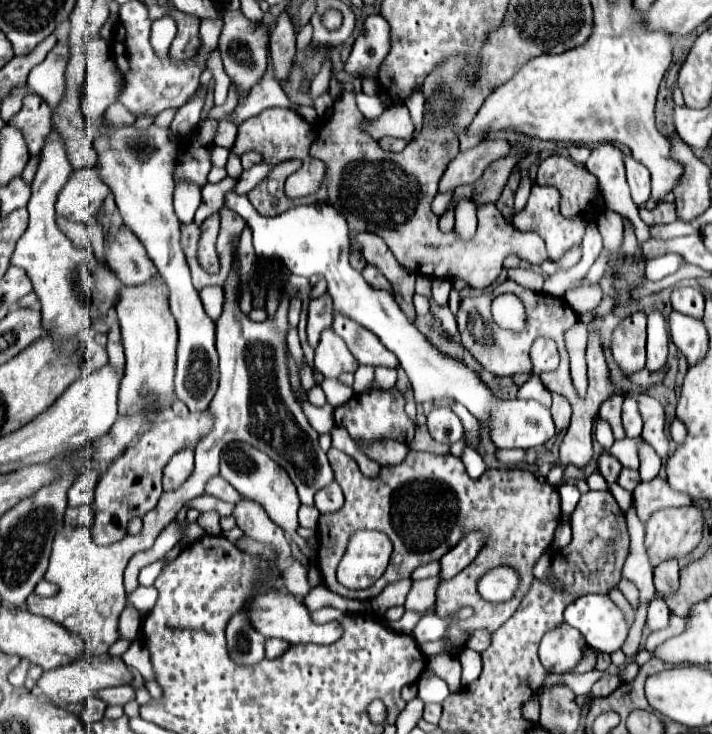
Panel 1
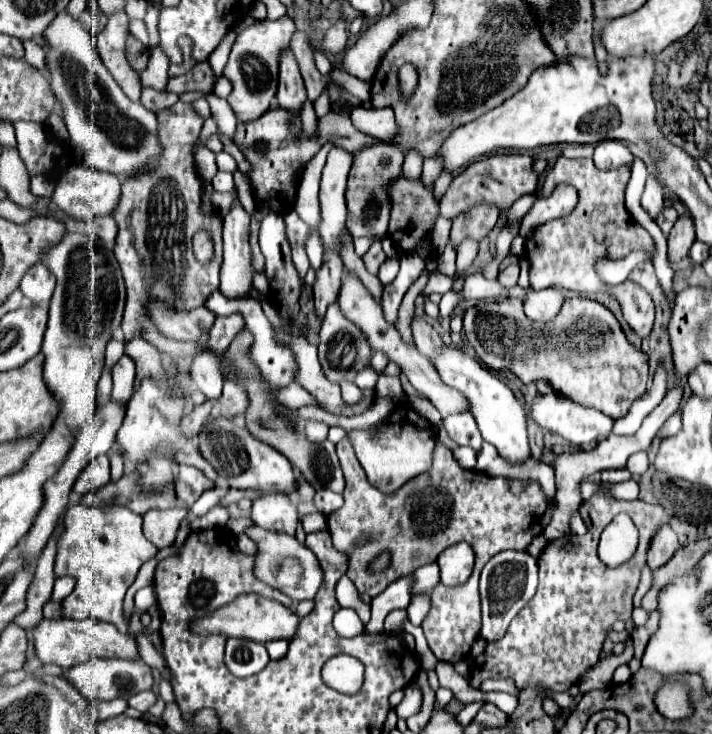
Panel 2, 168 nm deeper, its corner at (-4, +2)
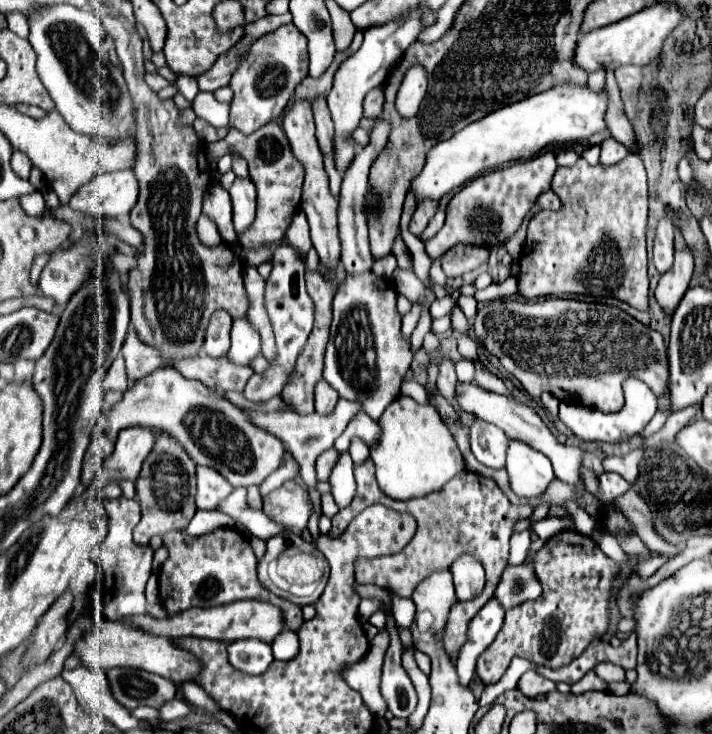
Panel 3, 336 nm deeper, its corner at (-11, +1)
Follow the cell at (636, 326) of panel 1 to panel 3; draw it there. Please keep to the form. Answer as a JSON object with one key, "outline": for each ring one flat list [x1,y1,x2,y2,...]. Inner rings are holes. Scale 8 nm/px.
{"outline":[[630,153,612,167,588,165,582,157,574,167,558,167,552,179,552,191,560,195,562,209,538,213,528,225,528,239,518,261,518,295,524,299,562,297,562,295,594,295,616,297,644,311,648,295,634,295,634,263,646,265,646,217,648,217,648,185,646,169,638,155]]}

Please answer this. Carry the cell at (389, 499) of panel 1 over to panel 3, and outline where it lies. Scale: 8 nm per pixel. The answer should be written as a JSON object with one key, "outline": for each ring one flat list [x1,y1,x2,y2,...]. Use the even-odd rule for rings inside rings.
{"outline":[[366,459,362,465,354,467,354,477,358,483,358,493,346,509,338,511,336,517,332,517,332,529,328,533,330,537,338,537,338,533,342,533,344,527,348,527,350,521,372,503,384,503,396,511,410,513,418,521,418,533,400,553,378,557,378,559,362,559,354,563,354,575,358,583,378,585,382,589,392,589,400,597,410,597,412,589,416,589,416,585,422,579,426,579,432,573,446,571,460,555,472,555,486,569,484,591,478,597,470,601,458,601,452,607,444,643,446,643,446,649,456,657,456,653,460,651,460,645,464,643,468,621,476,615,476,611,480,611,486,605,488,599,494,597,494,589,508,561,508,541,512,535,512,525,518,519,530,517,532,507,512,505,492,479,472,471,464,471,460,473,460,477,454,477,452,481,448,481,448,485,440,493,430,493,426,497,410,499,410,501,396,501,378,489,372,459]]}

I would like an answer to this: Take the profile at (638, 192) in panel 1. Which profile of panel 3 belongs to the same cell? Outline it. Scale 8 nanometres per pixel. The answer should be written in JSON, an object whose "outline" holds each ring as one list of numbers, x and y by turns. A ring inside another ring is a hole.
{"outline":[[668,219,658,223,654,239,654,265,658,273,666,273,674,263,674,227]]}

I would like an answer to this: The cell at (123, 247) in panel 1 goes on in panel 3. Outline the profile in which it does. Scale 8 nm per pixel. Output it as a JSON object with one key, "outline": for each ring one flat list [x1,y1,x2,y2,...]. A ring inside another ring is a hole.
{"outline":[[216,311,208,325,204,353,216,359,224,357,230,349,230,329,232,329,232,317,228,317,228,313,224,311]]}

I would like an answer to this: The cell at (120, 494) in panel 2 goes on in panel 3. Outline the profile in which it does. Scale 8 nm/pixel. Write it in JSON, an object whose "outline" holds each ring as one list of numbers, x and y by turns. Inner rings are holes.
{"outline":[[166,431,156,435,156,443,144,459,142,471,136,479,136,497,142,507,142,523,148,525,148,535,134,535,134,541,148,545,154,535,168,531,184,531,196,513,196,465,182,449,182,445]]}

